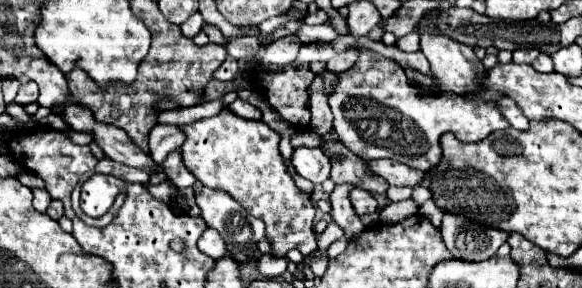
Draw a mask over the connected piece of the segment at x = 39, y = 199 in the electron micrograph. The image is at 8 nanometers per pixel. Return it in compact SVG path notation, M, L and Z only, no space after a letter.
M33 188L33 206L37 212L45 212L47 206L51 202L51 196L47 190L39 190L39 188Z

